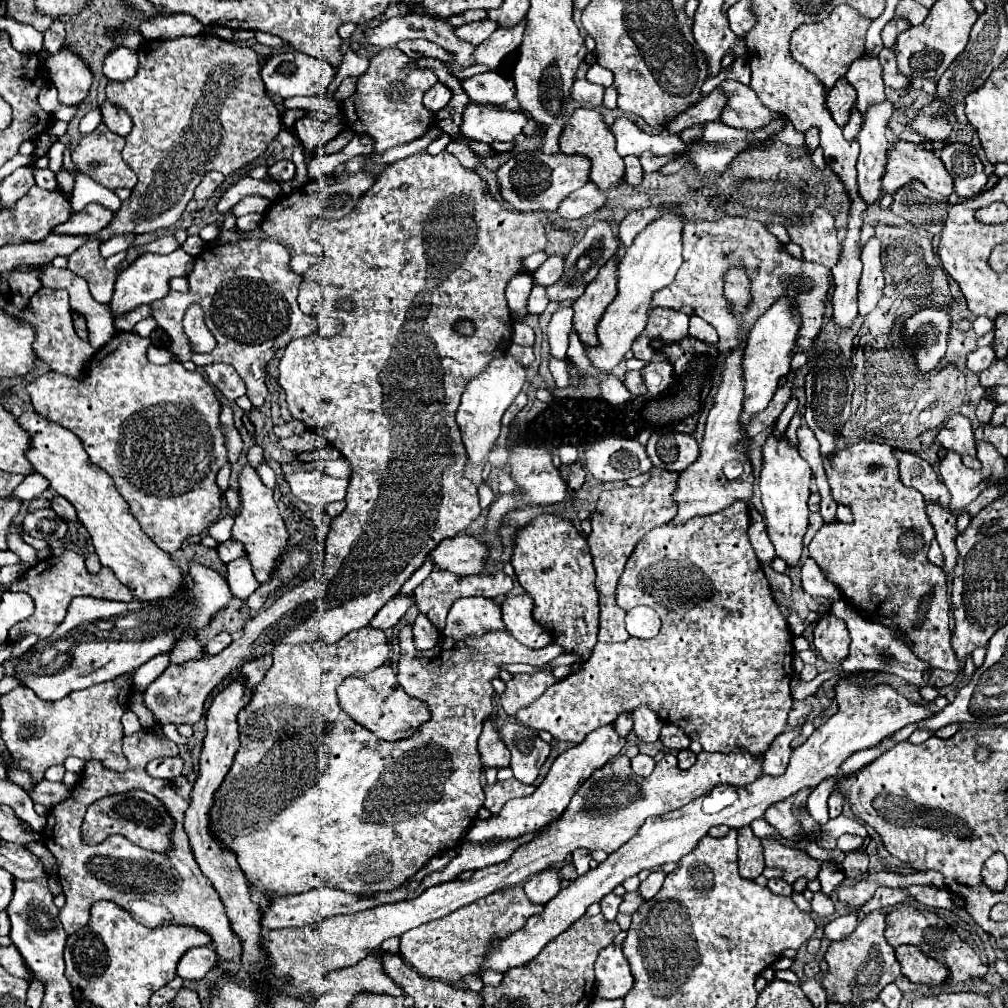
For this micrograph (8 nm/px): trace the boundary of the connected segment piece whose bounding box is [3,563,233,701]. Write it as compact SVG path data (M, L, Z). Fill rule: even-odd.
M193 563L189 567L187 575L187 587L175 595L175 599L163 599L155 603L119 603L119 601L103 601L103 599L91 599L91 597L75 597L67 609L67 615L63 623L53 631L49 639L37 641L25 655L21 657L9 657L3 661L3 671L5 675L15 677L21 685L33 689L41 699L45 701L57 701L69 695L71 691L77 689L87 689L91 685L111 681L123 673L131 673L147 659L159 655L159 653L169 653L171 647L175 645L175 639L187 631L199 631L203 629L211 617L223 609L231 601L231 591L227 581L213 569L203 567L199 563Z

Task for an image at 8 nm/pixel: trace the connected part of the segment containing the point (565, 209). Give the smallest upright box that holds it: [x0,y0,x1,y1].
[559,183,607,219]

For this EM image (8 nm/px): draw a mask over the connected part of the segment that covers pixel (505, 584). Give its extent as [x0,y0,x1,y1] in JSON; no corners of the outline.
[413,569,513,631]

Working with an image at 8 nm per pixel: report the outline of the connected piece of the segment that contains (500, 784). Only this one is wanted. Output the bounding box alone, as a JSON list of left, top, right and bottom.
[483,779,535,815]

